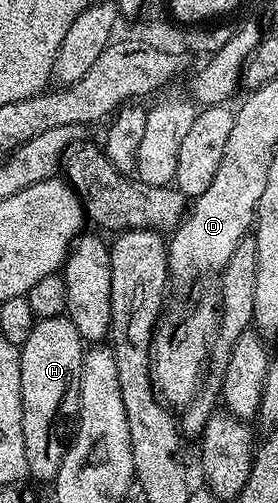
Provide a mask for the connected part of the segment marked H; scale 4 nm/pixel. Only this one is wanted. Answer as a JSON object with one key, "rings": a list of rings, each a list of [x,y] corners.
{"rings":[[[67,315],[54,319],[39,319],[30,339],[19,346],[20,370],[22,371],[22,439],[26,447],[28,477],[36,481],[55,482],[62,467],[64,451],[69,444],[76,424],[76,414],[80,412],[80,376],[84,366],[86,343],[78,335],[78,327]]]}

